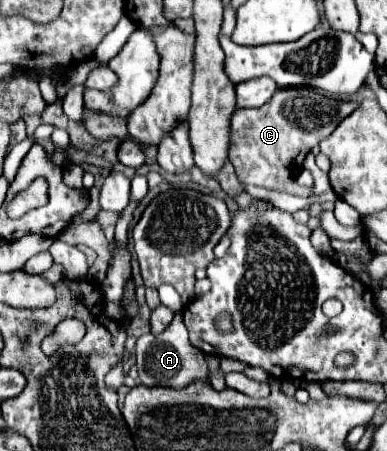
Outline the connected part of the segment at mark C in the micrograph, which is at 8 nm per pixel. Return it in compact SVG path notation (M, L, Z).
M278 89L268 103L258 109L236 109L232 113L232 149L230 163L246 185L264 189L294 191L294 177L302 171L306 155L326 139L358 103L328 99L312 89Z

